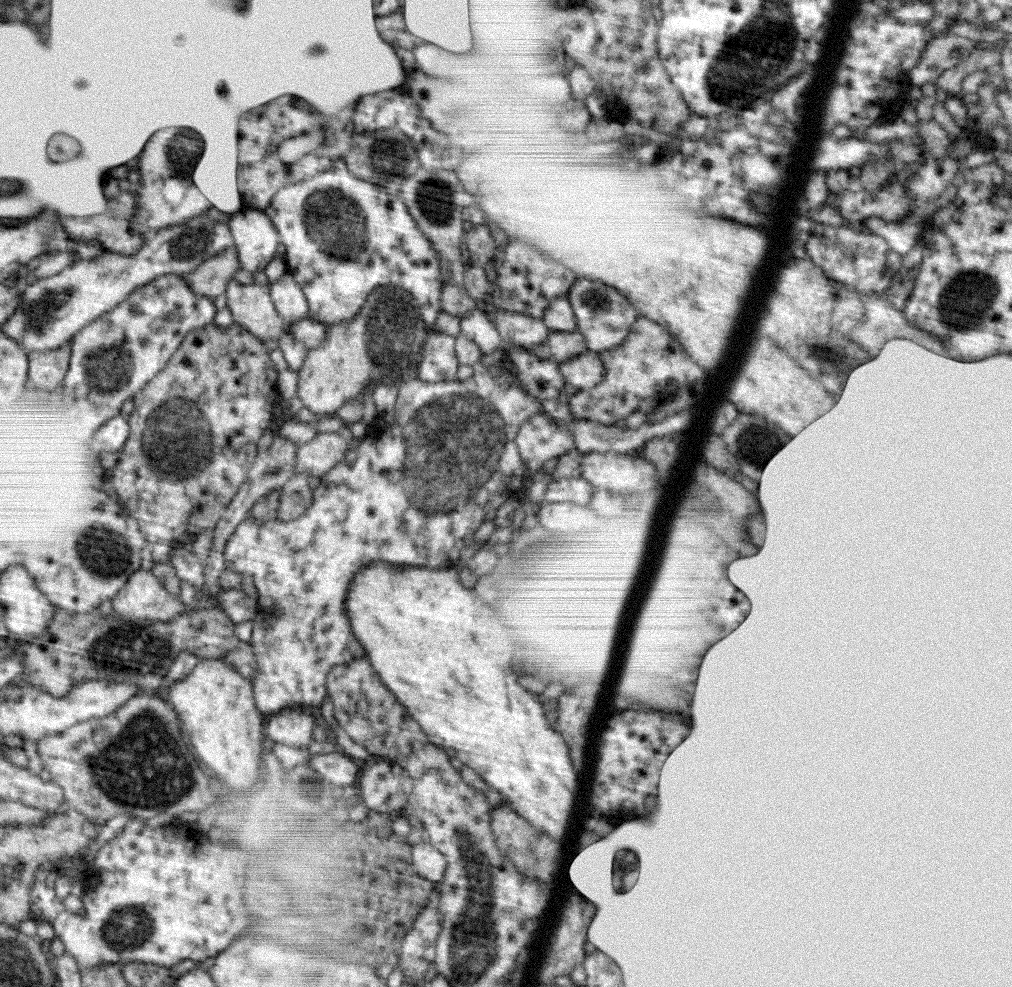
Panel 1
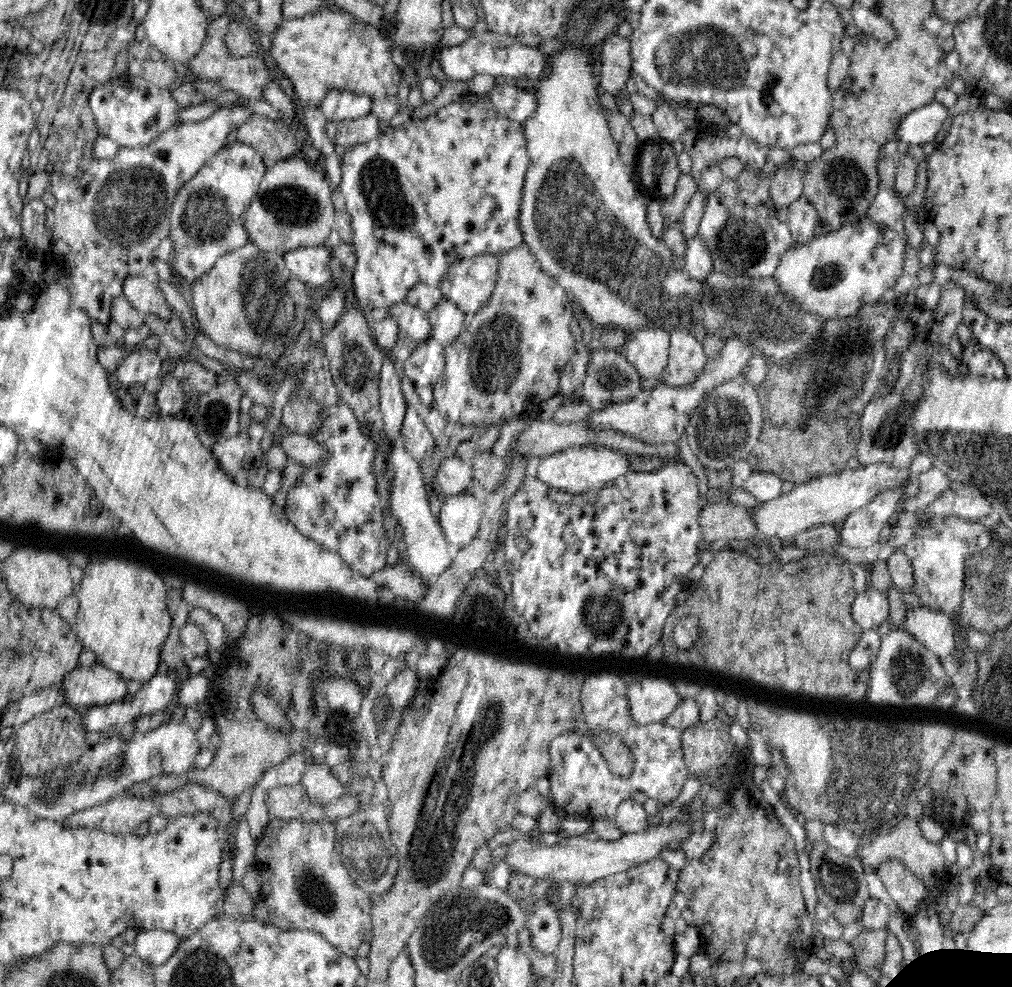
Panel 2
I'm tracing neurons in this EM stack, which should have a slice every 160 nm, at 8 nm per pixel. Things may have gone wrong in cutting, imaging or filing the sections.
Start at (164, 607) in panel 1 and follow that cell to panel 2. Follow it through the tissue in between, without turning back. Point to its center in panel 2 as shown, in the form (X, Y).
(38, 579)

